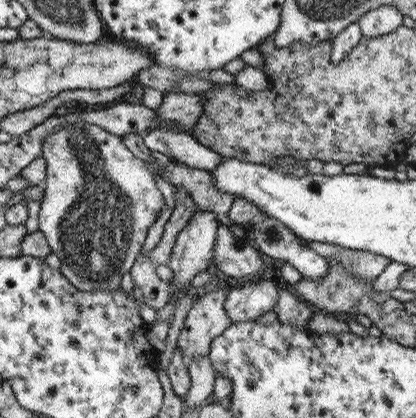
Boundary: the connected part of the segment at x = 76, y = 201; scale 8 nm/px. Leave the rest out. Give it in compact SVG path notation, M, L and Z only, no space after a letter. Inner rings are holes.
M77 121L44 138L42 157L47 161L46 188L38 230L46 236L50 250L59 257L60 271L80 291L118 289L123 274L130 272L140 254L149 228L165 208L165 198L149 166L125 147L122 137L85 121Z

